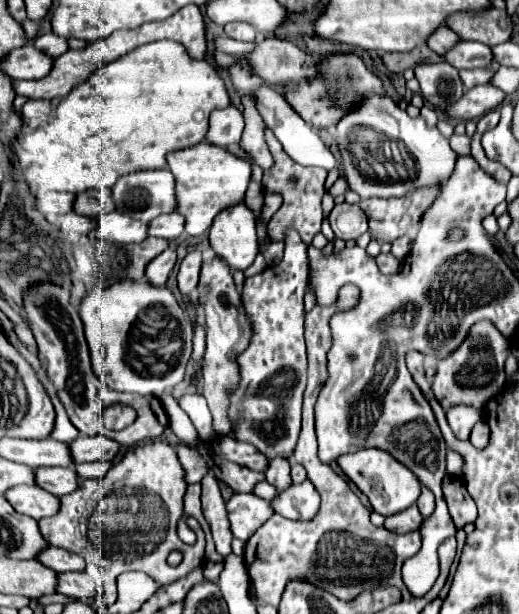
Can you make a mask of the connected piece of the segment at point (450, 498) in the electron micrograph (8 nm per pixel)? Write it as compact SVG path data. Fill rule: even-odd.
M445 476L443 478L443 494L445 502L449 506L451 518L457 528L463 528L467 522L475 522L477 518L477 508L469 492L465 490L465 484L457 476Z

